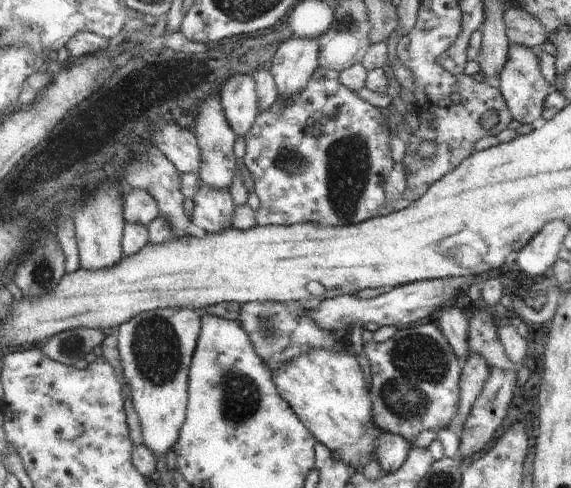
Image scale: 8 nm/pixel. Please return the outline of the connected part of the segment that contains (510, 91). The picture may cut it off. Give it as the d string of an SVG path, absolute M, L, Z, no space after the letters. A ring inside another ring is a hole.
M517 44L509 45L509 56L506 58L506 64L497 74L499 94L506 102L507 111L510 111L510 118L517 121L520 125L540 123L543 108L545 106L545 96L549 95L549 86L543 80L543 76L539 74L539 60L537 56L531 52L530 48L525 46L517 46Z

